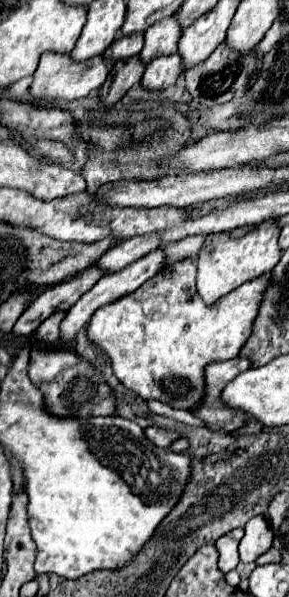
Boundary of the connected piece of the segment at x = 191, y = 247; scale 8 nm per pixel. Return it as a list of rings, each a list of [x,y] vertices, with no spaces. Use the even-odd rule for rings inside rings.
[[[187,236],[181,238],[177,242],[167,242],[163,246],[163,254],[165,254],[165,266],[163,272],[167,272],[169,268],[173,268],[173,264],[181,262],[181,260],[197,260],[199,252],[203,250],[205,242],[209,236]]]

